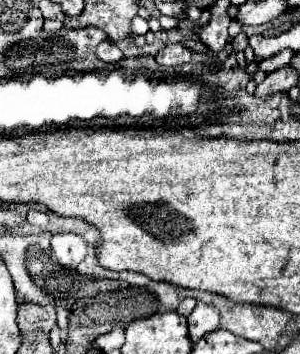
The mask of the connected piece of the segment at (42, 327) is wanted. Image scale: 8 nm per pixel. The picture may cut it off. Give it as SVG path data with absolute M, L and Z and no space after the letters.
M19 305L19 317L17 317L19 329L25 337L35 337L35 333L47 333L55 327L57 315L53 307L43 305Z

